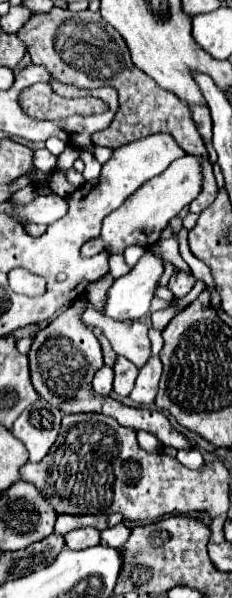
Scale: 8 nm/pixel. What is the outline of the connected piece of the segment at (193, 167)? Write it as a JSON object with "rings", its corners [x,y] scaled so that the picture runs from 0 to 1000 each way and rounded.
{"rings":[[[793,259],[767,269],[750,269],[698,293],[672,293],[664,299],[629,303],[603,319],[509,349],[474,363],[457,363],[457,380],[440,390],[388,403],[371,403],[345,416],[362,430],[405,430],[440,420],[466,420],[474,426],[534,423],[543,413],[560,410],[612,410],[647,413],[655,406],[681,403],[690,386],[724,376],[741,363],[759,363],[802,343],[828,339],[828,333],[862,323],[871,313],[871,289],[862,289],[862,273],[836,259]]]}

